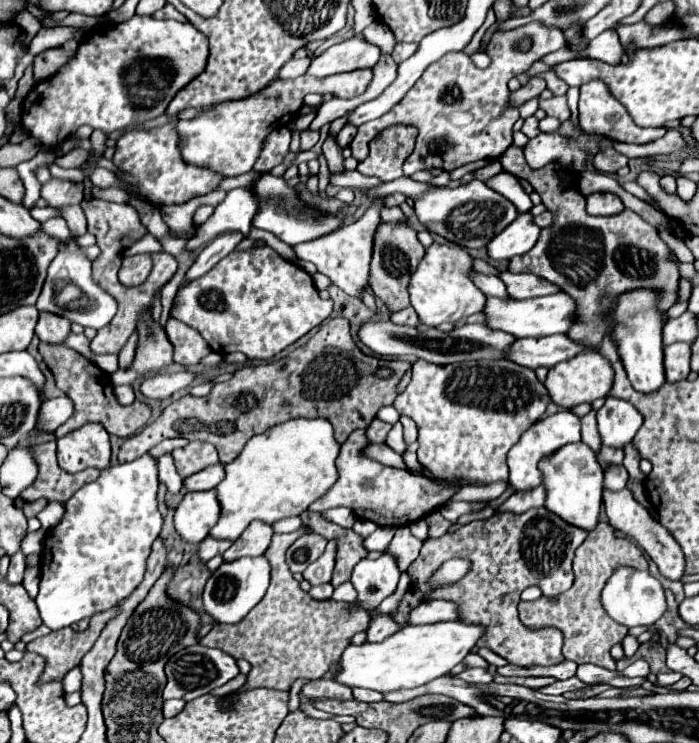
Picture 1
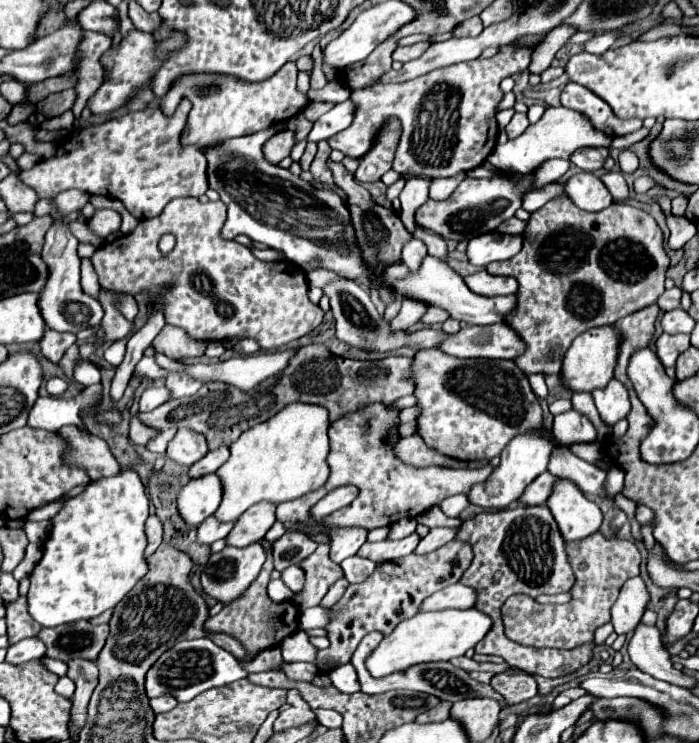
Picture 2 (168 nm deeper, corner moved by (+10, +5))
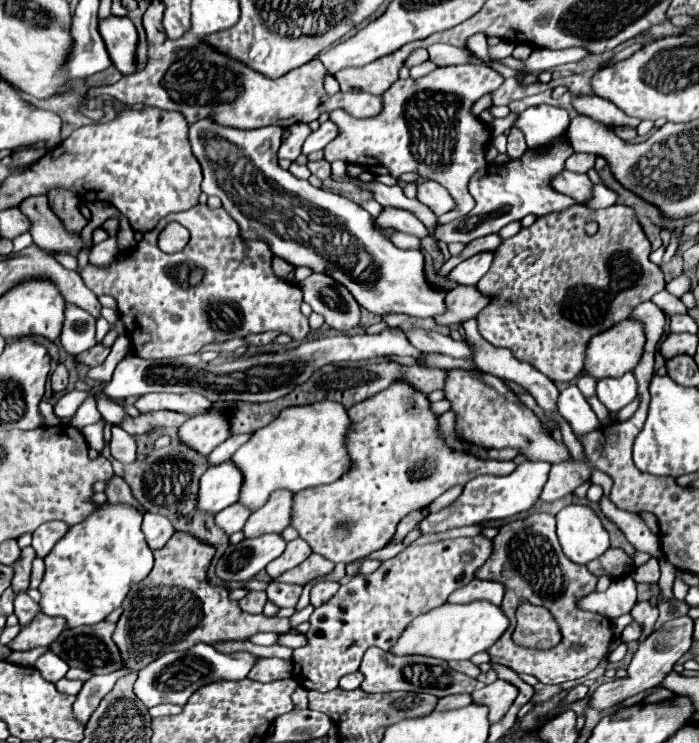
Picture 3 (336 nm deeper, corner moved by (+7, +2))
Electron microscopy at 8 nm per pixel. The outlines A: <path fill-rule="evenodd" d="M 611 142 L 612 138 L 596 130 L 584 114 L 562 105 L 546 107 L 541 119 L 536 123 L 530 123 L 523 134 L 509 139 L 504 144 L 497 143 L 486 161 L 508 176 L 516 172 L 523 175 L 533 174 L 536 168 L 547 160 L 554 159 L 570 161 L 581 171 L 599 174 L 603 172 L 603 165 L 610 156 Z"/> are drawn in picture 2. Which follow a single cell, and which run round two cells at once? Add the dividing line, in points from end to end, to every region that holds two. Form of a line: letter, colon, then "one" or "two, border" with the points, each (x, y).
A: two, border (609, 147), (582, 146), (571, 155), (570, 160)

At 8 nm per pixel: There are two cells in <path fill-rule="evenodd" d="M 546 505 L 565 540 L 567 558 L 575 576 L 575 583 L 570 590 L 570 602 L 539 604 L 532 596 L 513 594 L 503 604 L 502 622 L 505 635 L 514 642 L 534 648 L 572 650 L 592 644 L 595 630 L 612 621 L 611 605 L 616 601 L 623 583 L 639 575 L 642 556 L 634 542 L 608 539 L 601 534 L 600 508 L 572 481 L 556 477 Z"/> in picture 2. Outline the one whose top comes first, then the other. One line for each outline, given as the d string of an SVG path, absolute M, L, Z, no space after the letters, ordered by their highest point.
M556 477L546 505L551 510L565 543L581 541L600 531L602 512L596 502L572 481Z
M598 531L581 541L566 543L565 550L575 576L575 583L570 590L570 602L539 604L532 596L513 594L501 610L507 638L534 648L562 650L592 644L595 630L612 621L610 608L623 583L640 573L642 556L630 540L608 539Z

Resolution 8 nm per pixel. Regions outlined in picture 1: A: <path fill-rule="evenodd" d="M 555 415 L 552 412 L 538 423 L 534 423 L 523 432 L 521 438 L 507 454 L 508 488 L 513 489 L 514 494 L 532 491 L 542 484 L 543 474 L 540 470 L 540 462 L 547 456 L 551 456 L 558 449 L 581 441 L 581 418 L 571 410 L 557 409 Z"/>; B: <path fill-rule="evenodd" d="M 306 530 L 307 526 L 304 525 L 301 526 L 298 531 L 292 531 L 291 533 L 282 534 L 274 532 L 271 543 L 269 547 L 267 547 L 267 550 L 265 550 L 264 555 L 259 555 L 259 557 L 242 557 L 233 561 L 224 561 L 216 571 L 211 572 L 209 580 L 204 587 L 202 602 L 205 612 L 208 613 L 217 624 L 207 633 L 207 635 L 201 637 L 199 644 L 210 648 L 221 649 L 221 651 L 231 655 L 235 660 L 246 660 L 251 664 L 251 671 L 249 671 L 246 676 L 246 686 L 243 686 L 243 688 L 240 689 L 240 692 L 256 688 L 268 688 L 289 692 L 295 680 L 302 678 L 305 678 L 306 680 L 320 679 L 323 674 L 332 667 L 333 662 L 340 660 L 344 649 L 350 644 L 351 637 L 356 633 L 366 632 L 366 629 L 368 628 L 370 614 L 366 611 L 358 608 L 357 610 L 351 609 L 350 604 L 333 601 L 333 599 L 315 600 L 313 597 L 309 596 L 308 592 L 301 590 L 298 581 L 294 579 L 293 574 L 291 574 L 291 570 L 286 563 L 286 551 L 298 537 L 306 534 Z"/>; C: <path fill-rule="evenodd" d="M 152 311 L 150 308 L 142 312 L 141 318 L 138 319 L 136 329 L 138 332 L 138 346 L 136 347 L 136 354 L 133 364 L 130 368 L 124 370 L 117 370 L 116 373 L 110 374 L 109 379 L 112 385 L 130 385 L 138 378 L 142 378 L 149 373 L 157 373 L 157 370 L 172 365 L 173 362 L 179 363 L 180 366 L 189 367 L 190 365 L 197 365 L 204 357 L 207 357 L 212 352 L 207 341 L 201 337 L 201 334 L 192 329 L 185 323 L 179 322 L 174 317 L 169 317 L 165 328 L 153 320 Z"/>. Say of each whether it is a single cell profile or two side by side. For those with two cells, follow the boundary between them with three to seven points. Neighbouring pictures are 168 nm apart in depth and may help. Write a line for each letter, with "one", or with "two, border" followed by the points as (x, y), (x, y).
A: one
B: two, border (263, 556), (268, 561), (270, 570), (269, 584), (262, 599), (239, 622), (217, 624)
C: two, border (164, 328), (164, 333), (172, 346), (172, 359), (174, 361)

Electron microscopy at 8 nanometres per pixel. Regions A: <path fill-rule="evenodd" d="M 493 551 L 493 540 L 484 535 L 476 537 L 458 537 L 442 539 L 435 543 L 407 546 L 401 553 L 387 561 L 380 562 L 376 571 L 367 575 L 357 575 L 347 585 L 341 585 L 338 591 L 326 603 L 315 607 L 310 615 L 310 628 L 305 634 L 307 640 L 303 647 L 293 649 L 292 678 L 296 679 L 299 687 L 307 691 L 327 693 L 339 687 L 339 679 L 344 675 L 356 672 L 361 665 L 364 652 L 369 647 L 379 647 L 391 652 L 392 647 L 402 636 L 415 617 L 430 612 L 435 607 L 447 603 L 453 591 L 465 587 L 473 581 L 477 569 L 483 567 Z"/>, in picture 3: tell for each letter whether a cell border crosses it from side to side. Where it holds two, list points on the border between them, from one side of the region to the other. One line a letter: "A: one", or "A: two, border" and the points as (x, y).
A: one

